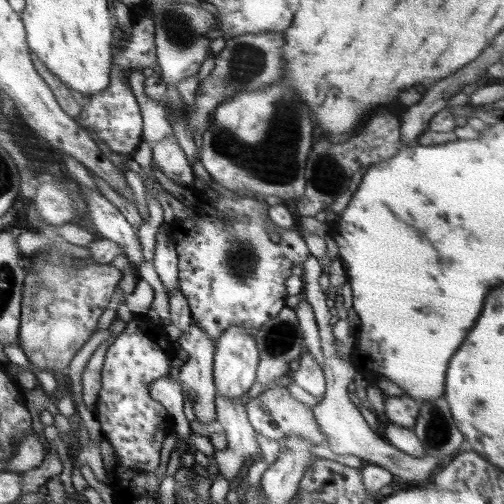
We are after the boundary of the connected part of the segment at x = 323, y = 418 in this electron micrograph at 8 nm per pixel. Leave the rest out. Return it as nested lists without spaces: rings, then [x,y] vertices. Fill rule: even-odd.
[[[310,254],[306,262],[302,263],[303,274],[303,295],[305,301],[310,304],[315,314],[315,321],[319,328],[319,337],[321,344],[322,356],[324,356],[323,362],[323,375],[326,380],[326,394],[324,400],[321,400],[317,404],[317,407],[311,408],[315,414],[316,422],[319,424],[320,432],[325,436],[324,442],[326,447],[336,455],[354,455],[361,460],[367,461],[369,464],[374,464],[389,470],[393,476],[398,476],[400,480],[412,484],[412,487],[426,482],[430,478],[430,474],[436,471],[442,466],[443,463],[438,463],[438,460],[434,457],[414,457],[398,450],[389,444],[389,442],[378,434],[374,433],[370,426],[366,423],[366,420],[359,412],[359,408],[354,406],[354,403],[350,401],[348,397],[348,386],[352,383],[353,376],[357,373],[356,369],[350,364],[345,363],[338,355],[335,349],[335,337],[332,334],[333,326],[330,325],[330,311],[326,305],[326,298],[329,296],[326,294],[320,285],[318,284],[319,276],[324,272],[319,258]]]

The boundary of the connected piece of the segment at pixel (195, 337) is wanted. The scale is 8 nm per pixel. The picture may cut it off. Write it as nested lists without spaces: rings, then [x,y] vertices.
[[[191,324],[188,332],[173,335],[179,342],[181,348],[188,352],[188,360],[180,367],[174,375],[180,380],[183,385],[188,386],[188,389],[196,393],[196,402],[192,403],[192,410],[196,421],[203,425],[210,424],[216,421],[216,406],[215,392],[216,384],[214,378],[214,358],[215,358],[215,343],[210,336],[207,335],[206,329],[198,324]]]

